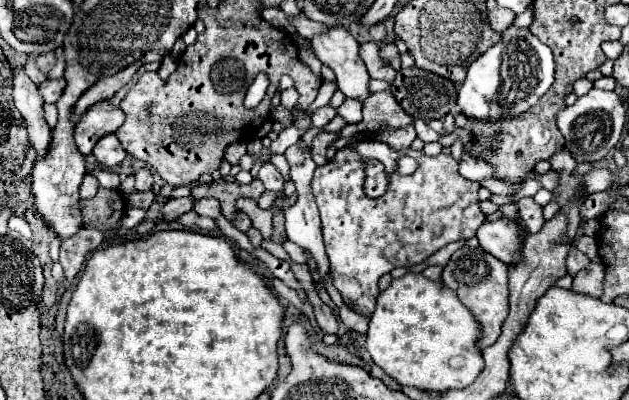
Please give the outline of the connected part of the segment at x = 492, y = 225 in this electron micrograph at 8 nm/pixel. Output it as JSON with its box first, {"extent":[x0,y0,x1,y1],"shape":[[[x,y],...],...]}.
{"extent":[477,218,521,266],"shape":[[[499,218],[491,222],[483,222],[477,230],[479,246],[505,262],[507,266],[517,264],[521,260],[521,244],[519,244],[519,228],[509,218]]]}

